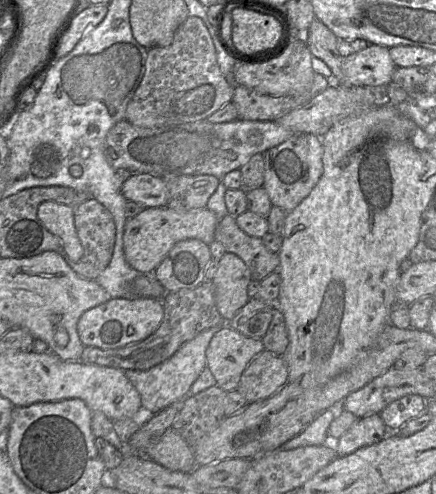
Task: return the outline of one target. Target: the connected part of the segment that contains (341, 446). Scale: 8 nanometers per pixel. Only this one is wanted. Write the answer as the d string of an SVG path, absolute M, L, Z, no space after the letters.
M380 414L359 418L335 443L337 456L347 456L359 448L376 444L392 433L385 426Z

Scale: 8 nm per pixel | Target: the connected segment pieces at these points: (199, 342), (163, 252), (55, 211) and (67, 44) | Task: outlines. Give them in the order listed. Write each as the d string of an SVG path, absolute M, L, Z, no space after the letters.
M217 325L198 333L183 344L170 358L148 370L123 370L141 397L142 412L156 414L173 402L187 395L216 386L216 380L207 367L206 350L211 338L223 325Z
M166 206L144 208L126 222L123 235L125 260L141 274L153 274L177 242L194 238L210 245L215 240L215 229L219 220L207 207L188 211L176 211Z
M46 201L39 205L37 215L43 225L60 238L68 256L79 261L84 250L74 224L74 207Z
M108 4L91 5L83 10L73 20L70 29L62 38L57 51L57 59L69 54L84 34L97 26L105 18L108 12Z

